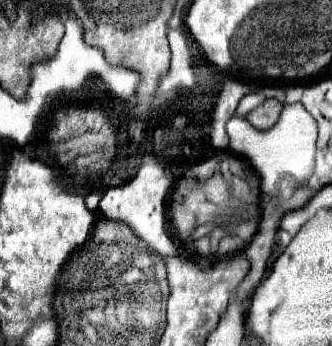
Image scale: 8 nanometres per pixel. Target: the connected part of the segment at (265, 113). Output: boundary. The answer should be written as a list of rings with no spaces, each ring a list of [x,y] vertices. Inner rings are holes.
[[[267,99],[247,115],[247,121],[255,129],[271,129],[277,123],[279,113],[281,113],[281,103],[277,99]]]

